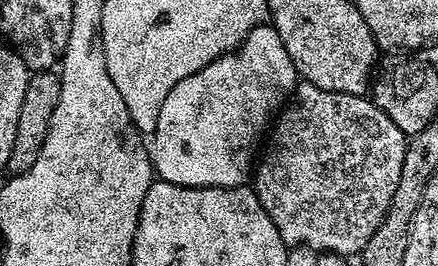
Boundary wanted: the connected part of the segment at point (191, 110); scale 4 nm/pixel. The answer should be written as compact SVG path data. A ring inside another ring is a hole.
M273 25L256 26L237 48L212 60L212 64L200 68L200 72L192 72L192 76L180 80L180 84L164 96L164 104L160 104L160 120L156 120L156 132L152 135L151 142L154 143L148 146L155 175L161 181L177 186L216 186L220 182L218 170L222 170L226 177L223 179L228 180L229 185L247 185L256 158L253 146L257 144L258 137L260 142L267 133L272 119L294 93L298 81L296 68L284 49L284 40L280 40Z

